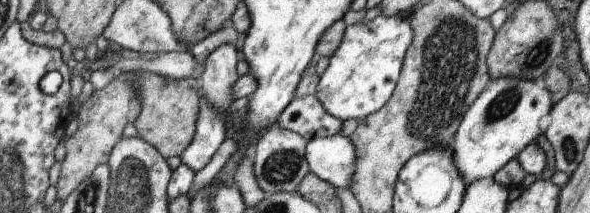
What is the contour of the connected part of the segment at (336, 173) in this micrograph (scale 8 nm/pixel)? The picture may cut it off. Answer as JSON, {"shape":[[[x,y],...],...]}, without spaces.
{"shape":[[[334,134],[311,139],[306,143],[304,159],[318,179],[335,187],[350,187],[356,153],[349,137]]]}

